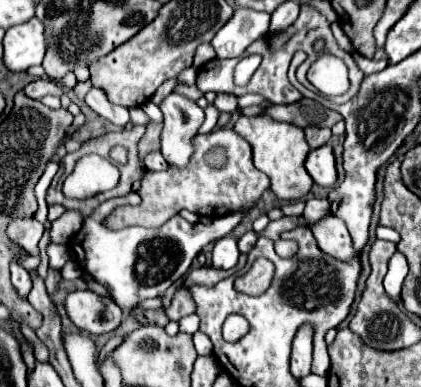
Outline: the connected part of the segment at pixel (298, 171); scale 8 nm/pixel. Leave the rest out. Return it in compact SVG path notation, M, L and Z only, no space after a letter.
M265 114L259 116L239 116L235 122L235 132L243 136L253 148L253 162L255 166L265 172L271 180L271 190L281 200L301 200L311 190L311 176L305 170L305 158L309 154L309 144L301 128L295 128L287 122L277 122Z

